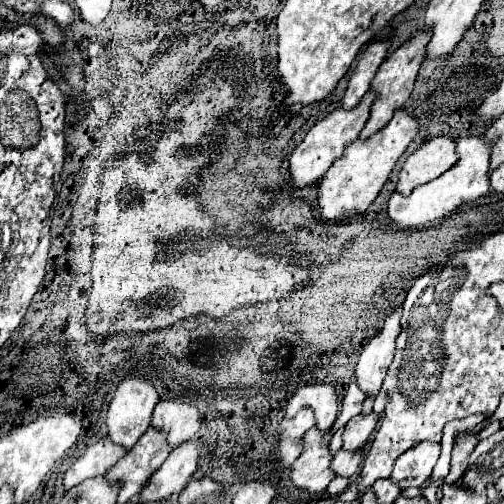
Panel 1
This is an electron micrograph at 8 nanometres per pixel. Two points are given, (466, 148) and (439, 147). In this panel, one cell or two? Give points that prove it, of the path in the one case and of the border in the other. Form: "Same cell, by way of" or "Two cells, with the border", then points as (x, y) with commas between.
Two cells, with the border (397, 191), (401, 195), (410, 195), (411, 191), (419, 185), (424, 185), (426, 182), (440, 177), (445, 171), (453, 168), (458, 159), (455, 141)

